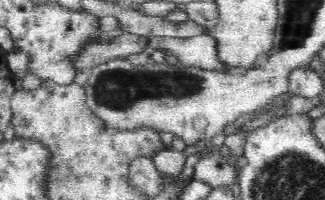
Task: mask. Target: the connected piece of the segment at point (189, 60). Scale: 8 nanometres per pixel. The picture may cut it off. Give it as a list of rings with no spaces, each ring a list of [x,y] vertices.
[[[210,35],[180,38],[175,36],[151,36],[147,39],[148,50],[153,47],[177,57],[179,64],[206,70],[227,72],[216,60],[216,43]]]

